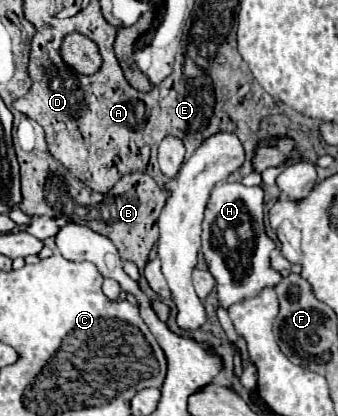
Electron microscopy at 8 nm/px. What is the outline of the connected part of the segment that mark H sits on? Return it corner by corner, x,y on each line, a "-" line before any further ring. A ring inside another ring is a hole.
243,183
215,185
205,209
201,251
217,281
217,293
223,307
255,297
261,287
277,285
281,281
281,275
269,267
269,253
273,249
275,243
265,235
263,227
263,189
245,187

